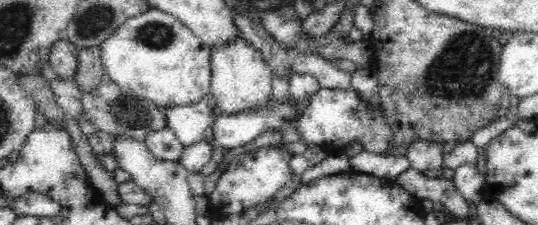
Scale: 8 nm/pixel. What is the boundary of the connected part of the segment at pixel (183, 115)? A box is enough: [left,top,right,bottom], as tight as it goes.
[166,93,222,147]

